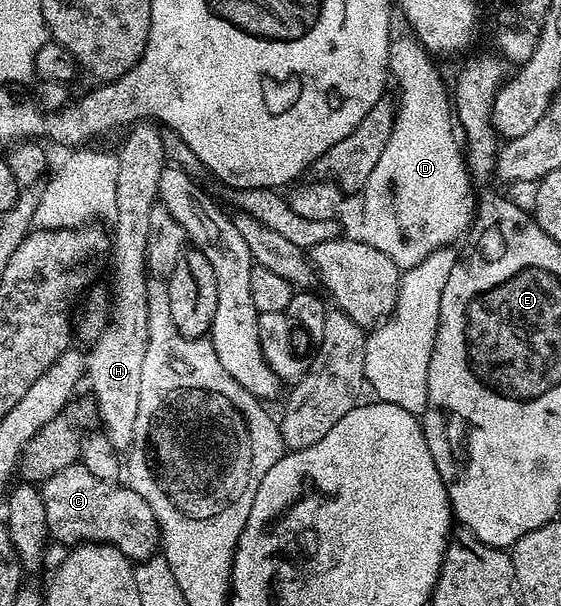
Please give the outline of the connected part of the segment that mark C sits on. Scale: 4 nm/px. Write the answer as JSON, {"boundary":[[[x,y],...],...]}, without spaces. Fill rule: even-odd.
{"boundary":[[[82,462],[69,465],[61,469],[61,473],[53,473],[41,485],[43,492],[43,504],[45,505],[45,521],[50,538],[66,545],[78,545],[80,543],[108,543],[111,547],[121,549],[125,557],[132,561],[140,561],[150,558],[160,550],[159,518],[149,509],[149,501],[141,497],[129,485],[122,485],[115,481],[98,479],[89,473],[89,469],[83,467]]]}

